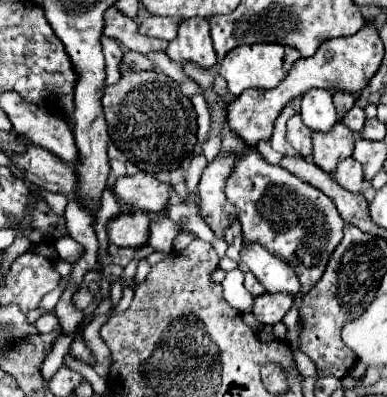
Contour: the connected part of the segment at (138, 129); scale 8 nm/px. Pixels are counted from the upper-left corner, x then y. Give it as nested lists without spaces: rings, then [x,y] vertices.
[[[127,71],[115,85],[105,87],[101,99],[109,137],[121,155],[137,169],[147,173],[169,173],[183,159],[191,157],[195,147],[195,109],[189,97],[181,93],[179,83],[157,71]]]

